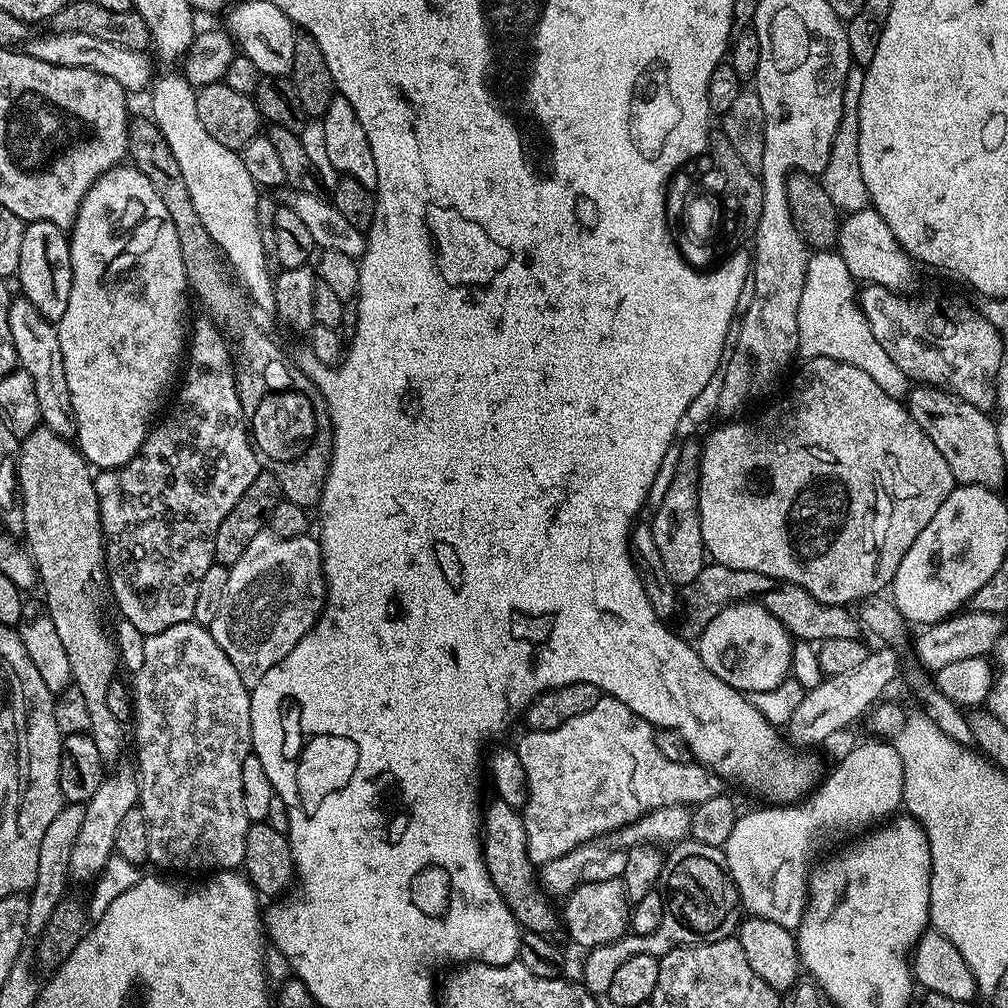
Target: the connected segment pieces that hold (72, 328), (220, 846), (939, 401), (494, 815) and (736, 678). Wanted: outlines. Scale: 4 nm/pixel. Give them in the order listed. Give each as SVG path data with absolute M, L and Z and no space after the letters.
M117 166L106 174L102 174L94 182L94 186L82 198L82 206L78 210L76 220L70 229L70 262L72 263L72 285L70 286L70 302L66 302L66 314L55 325L58 340L62 346L63 365L66 370L66 381L70 390L70 402L73 403L73 414L76 419L75 443L80 453L93 469L120 468L130 458L136 456L136 451L147 438L152 415L160 408L160 399L168 388L168 379L172 371L181 363L186 352L186 341L190 336L190 319L188 320L188 300L190 289L186 270L182 266L182 250L178 246L178 230L174 230L174 222L170 222L170 214L166 214L166 202L158 194L158 190L135 166Z
M189 622L170 626L153 636L144 638L142 666L134 674L132 684L132 708L136 711L136 760L134 759L136 781L140 798L138 806L146 818L146 846L148 860L160 868L173 868L176 872L211 874L225 870L236 870L243 865L246 854L246 834L250 821L242 803L242 762L252 752L252 731L250 730L250 688L238 678L238 670L222 654L222 646L214 642L211 631L205 625Z
M921 382L909 391L906 407L914 422L926 430L926 438L930 438L930 442L938 446L942 458L946 458L950 474L954 474L957 485L977 484L994 489L1001 487L1006 462L999 448L997 421L993 417L991 420L985 409L965 404L957 396Z
M493 799L491 803L482 812L482 847L490 882L494 882L496 889L504 896L521 929L545 934L555 933L555 928L558 928L557 909L555 912L547 904L549 901L539 891L535 892L535 888L538 888L538 872L526 850L523 815L517 809L506 806L506 802L501 800Z
M759 602L732 604L698 638L698 651L702 662L722 682L740 692L753 694L774 690L790 676L792 671L792 645L794 637Z

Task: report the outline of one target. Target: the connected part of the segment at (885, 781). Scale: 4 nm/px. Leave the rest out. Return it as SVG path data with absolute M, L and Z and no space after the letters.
M884 738L872 739L850 749L833 766L832 773L829 776L827 773L803 800L794 804L764 806L768 808L756 808L745 816L744 813L737 815L734 830L730 830L730 838L726 838L723 850L745 913L769 919L791 930L799 928L808 906L808 877L814 864L812 851L816 843L828 840L839 832L845 832L848 838L859 837L865 830L887 821L901 807L904 798L902 758L895 743Z

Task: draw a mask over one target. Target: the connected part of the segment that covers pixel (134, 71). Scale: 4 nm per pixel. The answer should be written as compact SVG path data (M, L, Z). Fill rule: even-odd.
M49 31L47 35L33 35L27 41L26 52L29 56L58 66L94 70L98 74L106 74L106 78L114 78L114 82L118 82L132 94L142 91L144 87L145 91L153 83L152 64L144 57L143 51L114 46L114 42L102 42L102 38L90 38L90 34Z

